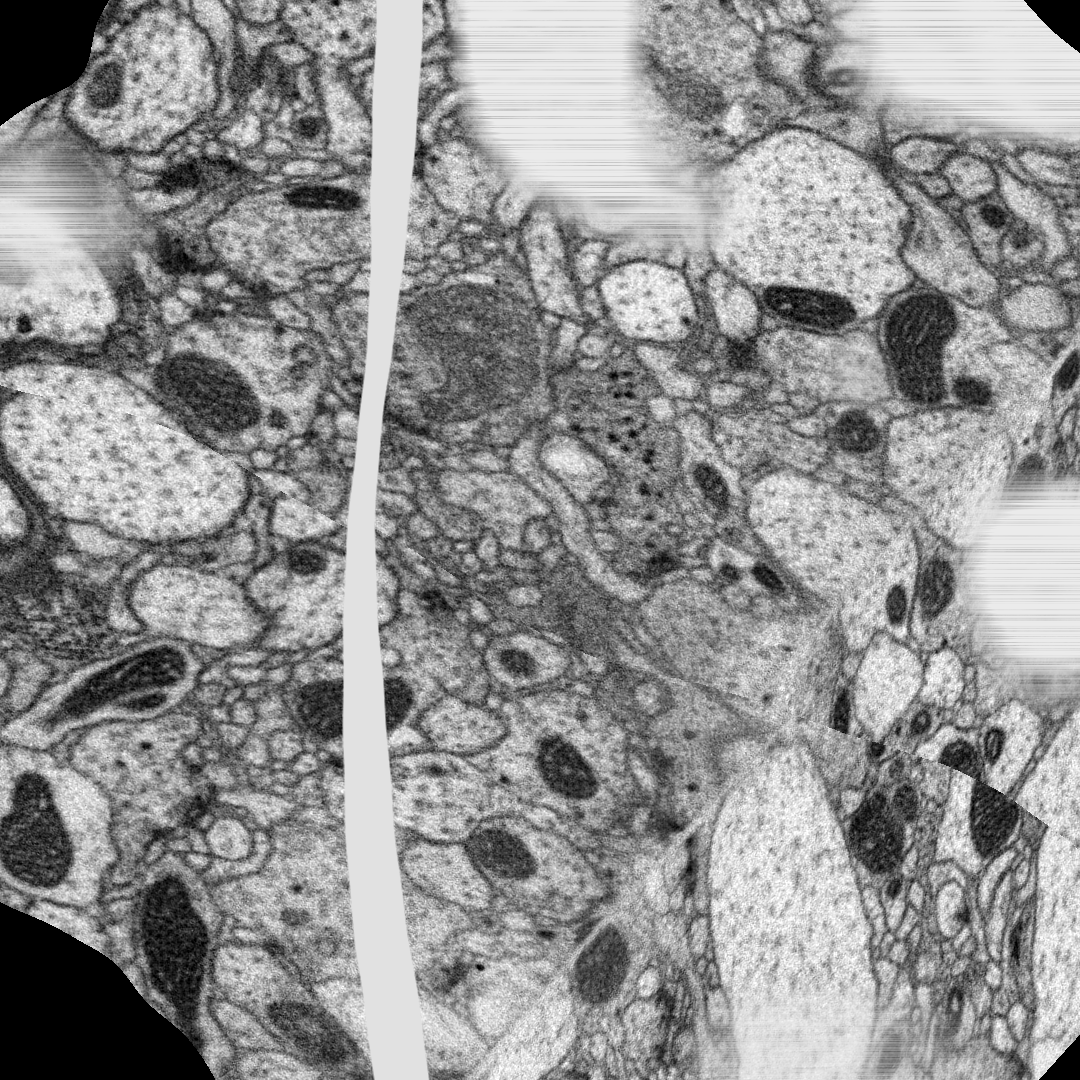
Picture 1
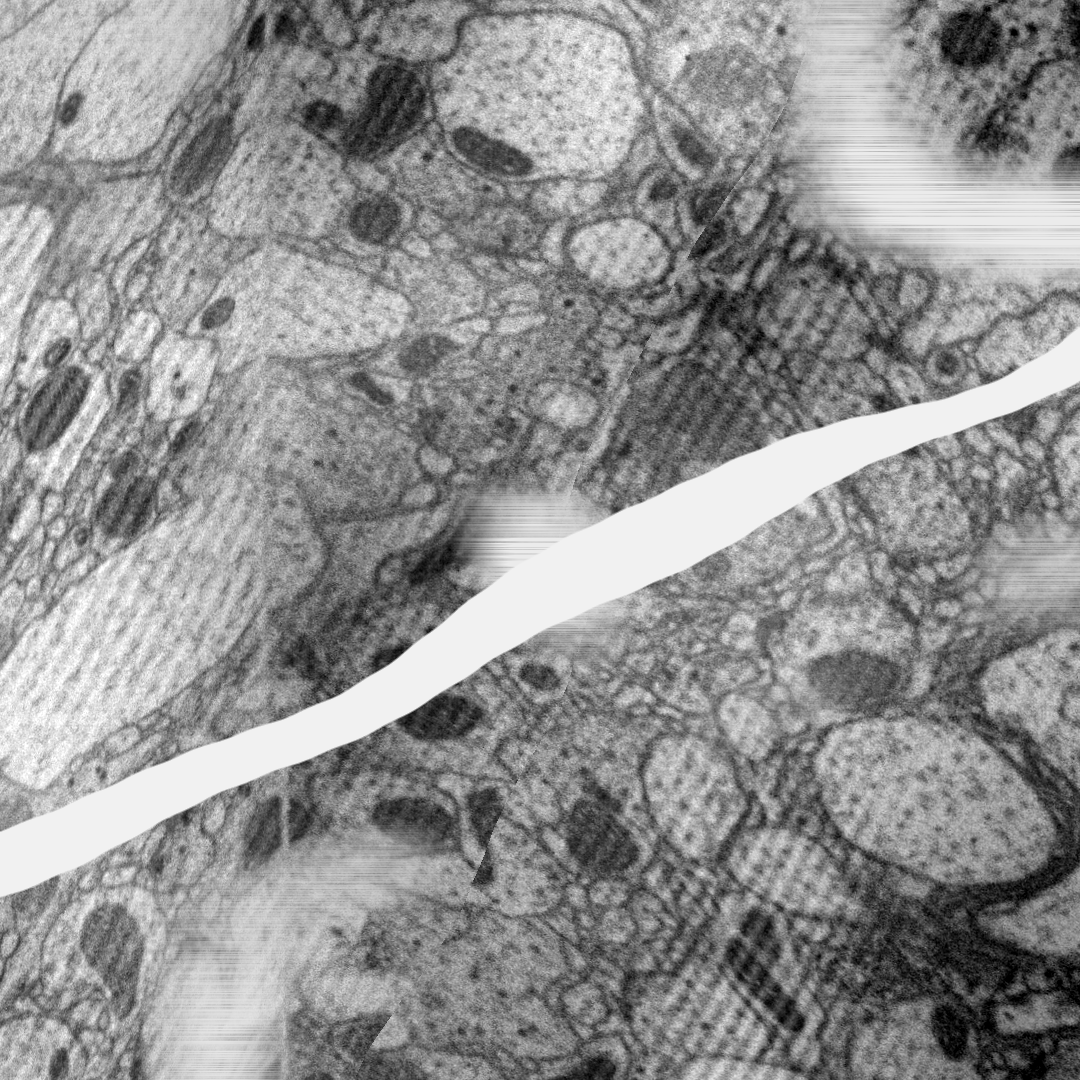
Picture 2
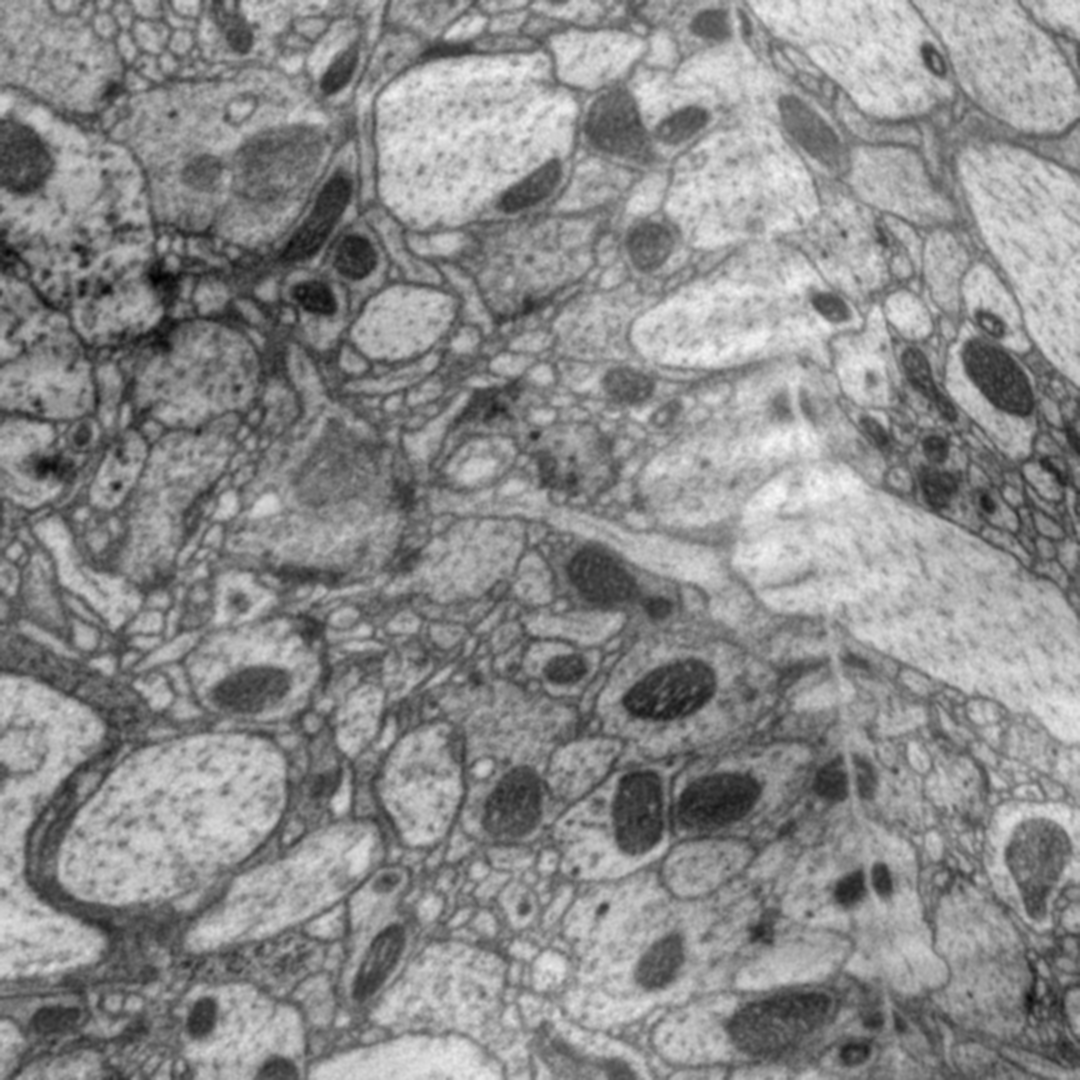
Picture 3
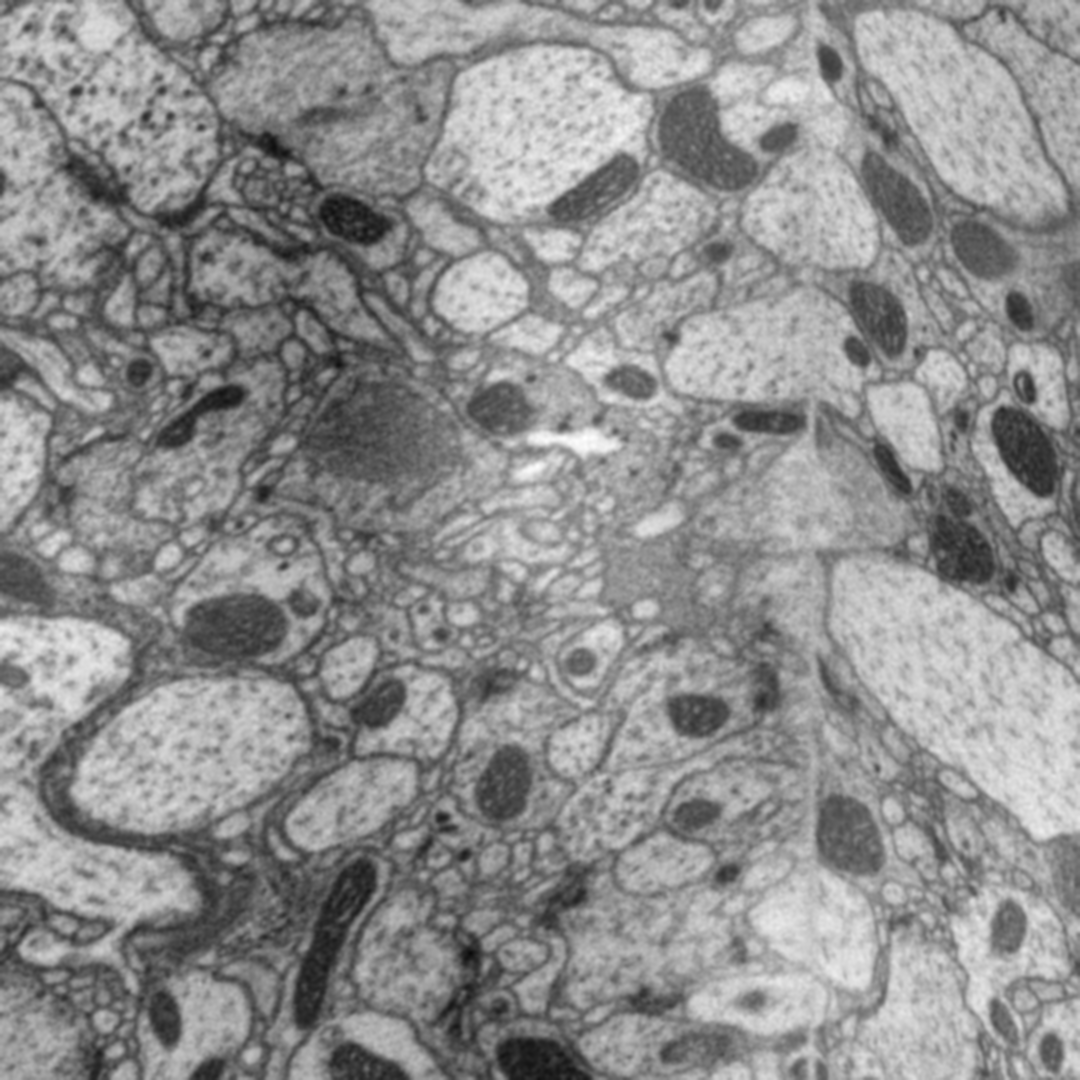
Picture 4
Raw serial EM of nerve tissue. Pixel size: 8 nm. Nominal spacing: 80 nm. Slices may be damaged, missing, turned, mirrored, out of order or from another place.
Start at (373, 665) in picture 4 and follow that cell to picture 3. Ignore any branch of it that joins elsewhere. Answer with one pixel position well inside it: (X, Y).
(353, 724)

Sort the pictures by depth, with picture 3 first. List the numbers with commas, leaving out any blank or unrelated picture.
3, 2, 1, 4

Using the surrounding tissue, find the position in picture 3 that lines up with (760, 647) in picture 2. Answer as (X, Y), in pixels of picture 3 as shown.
(335, 637)

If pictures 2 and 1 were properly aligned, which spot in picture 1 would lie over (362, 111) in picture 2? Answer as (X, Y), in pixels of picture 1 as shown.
(932, 358)

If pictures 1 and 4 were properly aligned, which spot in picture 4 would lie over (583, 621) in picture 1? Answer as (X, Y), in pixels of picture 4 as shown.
(632, 578)

